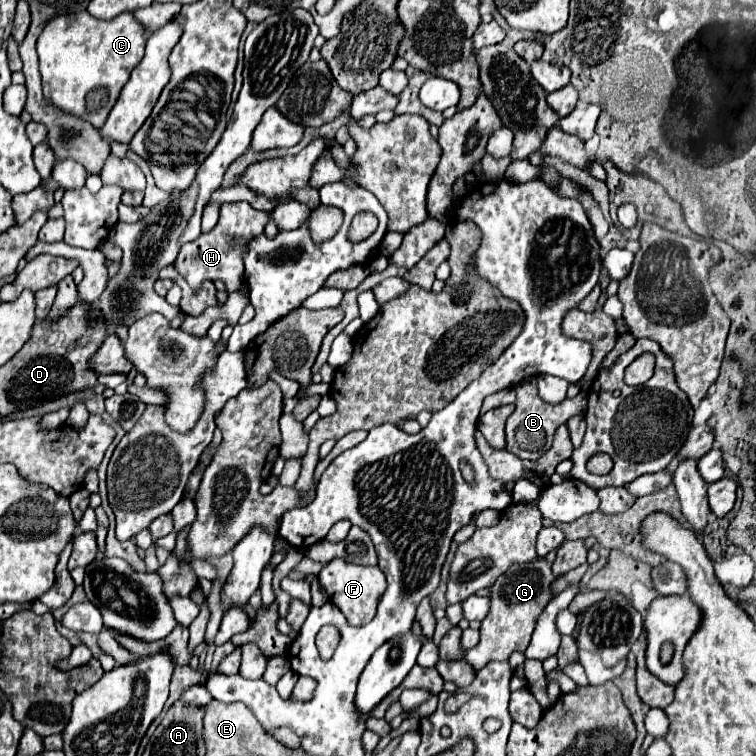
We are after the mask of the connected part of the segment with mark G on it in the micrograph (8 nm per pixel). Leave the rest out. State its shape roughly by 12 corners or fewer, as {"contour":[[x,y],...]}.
{"contour":[[514,564],[490,594],[474,672],[528,648],[554,598],[552,564]]}

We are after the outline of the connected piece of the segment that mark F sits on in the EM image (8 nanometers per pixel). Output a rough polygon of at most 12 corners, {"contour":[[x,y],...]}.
{"contour":[[334,558],[318,580],[352,626],[374,618],[386,590],[378,566]]}

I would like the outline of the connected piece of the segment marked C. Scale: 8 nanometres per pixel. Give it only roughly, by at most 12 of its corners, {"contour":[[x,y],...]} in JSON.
{"contour":[[132,12],[52,18],[46,100],[102,128],[142,60]]}

